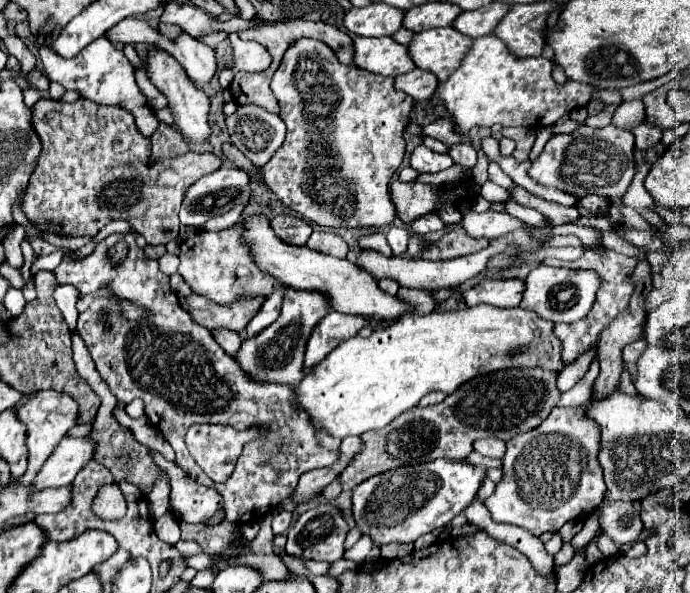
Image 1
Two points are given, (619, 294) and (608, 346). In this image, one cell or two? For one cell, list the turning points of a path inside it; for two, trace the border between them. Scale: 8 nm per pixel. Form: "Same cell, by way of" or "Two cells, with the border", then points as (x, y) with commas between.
Two cells, with the border (596, 347), (599, 342), (599, 335), (618, 317), (618, 314), (628, 309), (630, 298), (634, 293), (633, 273), (637, 262)

